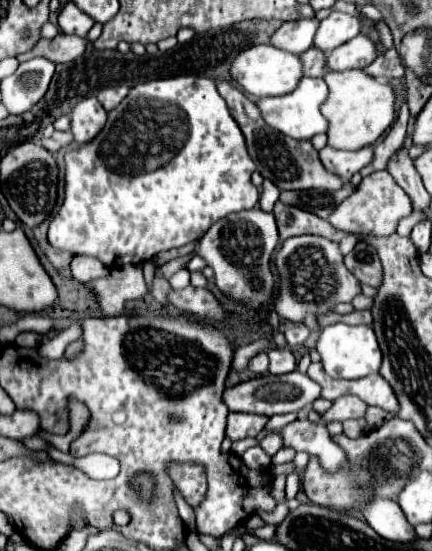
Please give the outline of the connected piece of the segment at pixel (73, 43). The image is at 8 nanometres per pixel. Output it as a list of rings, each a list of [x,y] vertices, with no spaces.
[[[59,34],[53,40],[41,40],[41,46],[37,46],[37,50],[19,54],[17,60],[25,62],[33,56],[45,56],[51,62],[73,62],[85,52],[85,48],[87,48],[85,38],[79,38],[75,34]]]

